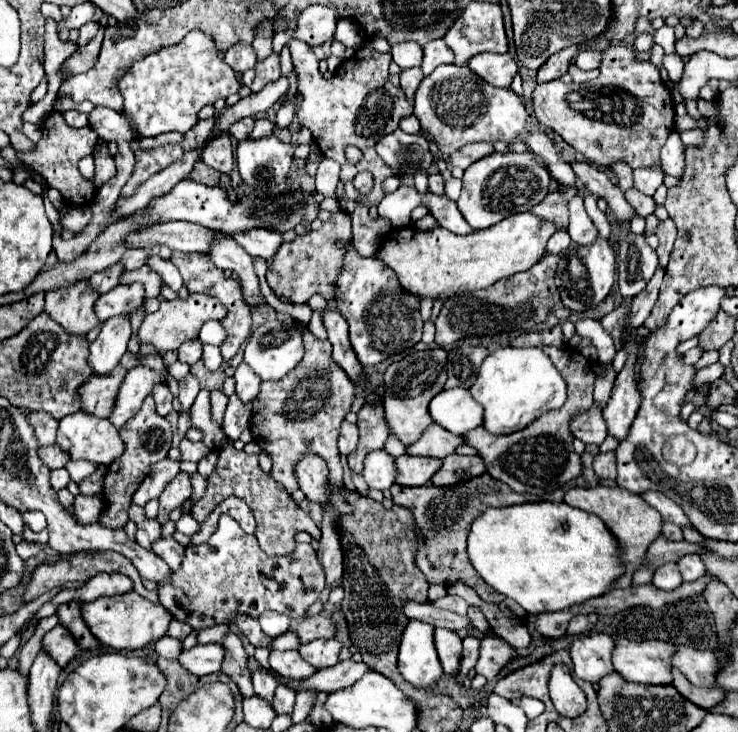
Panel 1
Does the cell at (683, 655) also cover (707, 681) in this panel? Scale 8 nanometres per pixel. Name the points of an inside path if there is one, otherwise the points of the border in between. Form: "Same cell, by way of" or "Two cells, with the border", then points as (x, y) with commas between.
Same cell, by way of (698, 666)

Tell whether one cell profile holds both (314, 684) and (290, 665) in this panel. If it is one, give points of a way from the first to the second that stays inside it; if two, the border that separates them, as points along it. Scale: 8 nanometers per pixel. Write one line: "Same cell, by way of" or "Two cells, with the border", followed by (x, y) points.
Two cells, with the border (271, 670), (282, 674), (282, 677), (302, 681), (305, 678), (312, 677), (316, 673), (316, 669)

